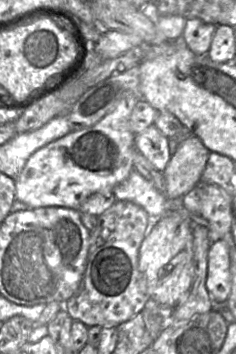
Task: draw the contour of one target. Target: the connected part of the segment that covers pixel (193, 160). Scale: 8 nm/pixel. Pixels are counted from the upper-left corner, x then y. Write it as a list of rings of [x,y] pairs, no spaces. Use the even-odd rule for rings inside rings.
[[[188,135],[178,143],[166,168],[161,172],[166,181],[168,199],[181,199],[200,184],[209,152],[195,135]]]

